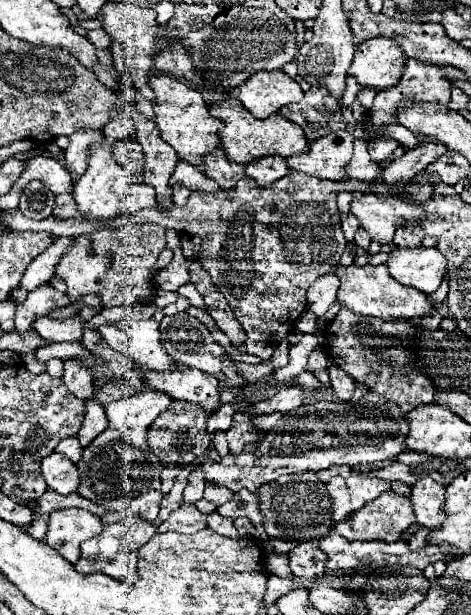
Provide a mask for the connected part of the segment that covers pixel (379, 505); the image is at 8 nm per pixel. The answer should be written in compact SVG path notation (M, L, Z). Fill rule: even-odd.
M387 490L387 492L379 494L379 498L367 502L367 506L363 506L363 510L357 510L355 514L351 514L351 518L347 518L347 522L339 522L339 526L335 526L333 530L339 536L347 538L349 542L357 542L357 540L381 540L381 542L391 544L391 542L397 542L399 536L413 522L415 522L415 514L411 510L411 504L403 496Z

